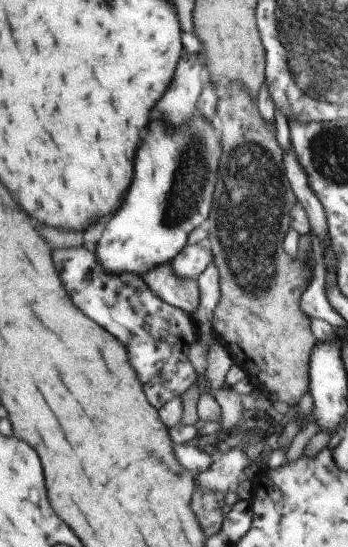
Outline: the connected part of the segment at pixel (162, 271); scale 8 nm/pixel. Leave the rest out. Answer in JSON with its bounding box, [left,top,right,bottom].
[141,261,200,313]

